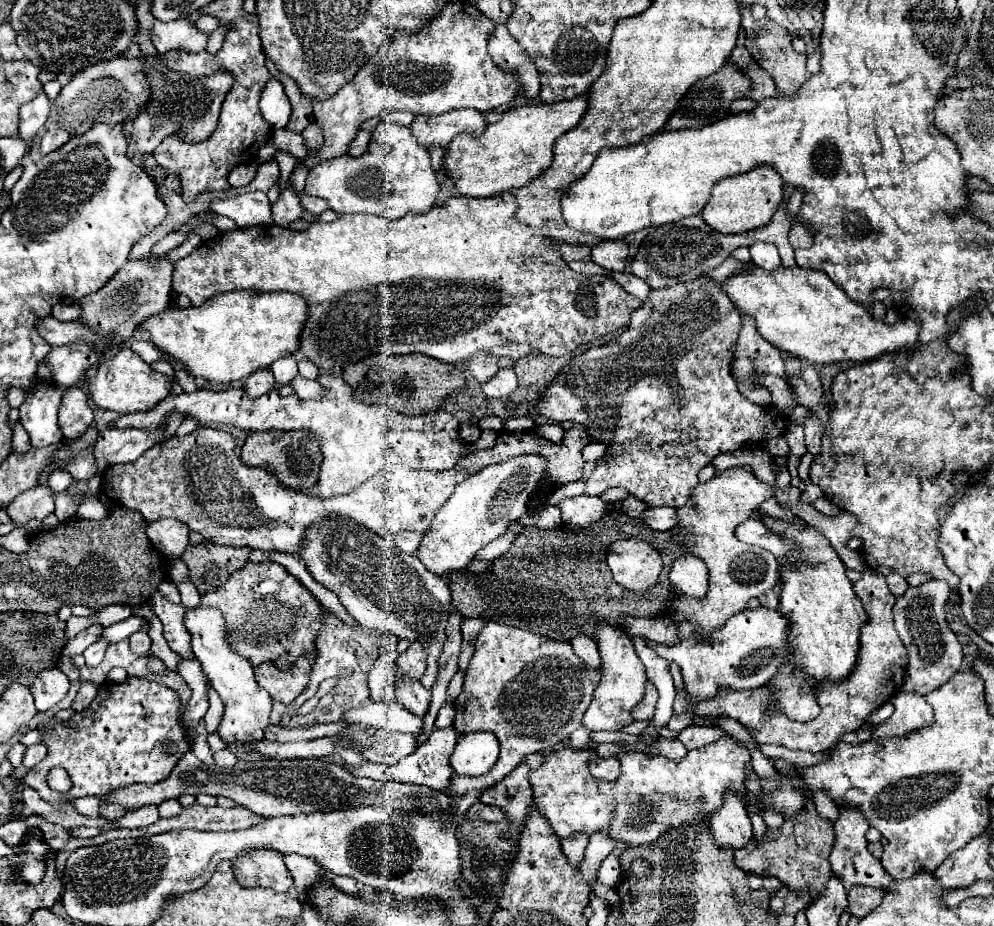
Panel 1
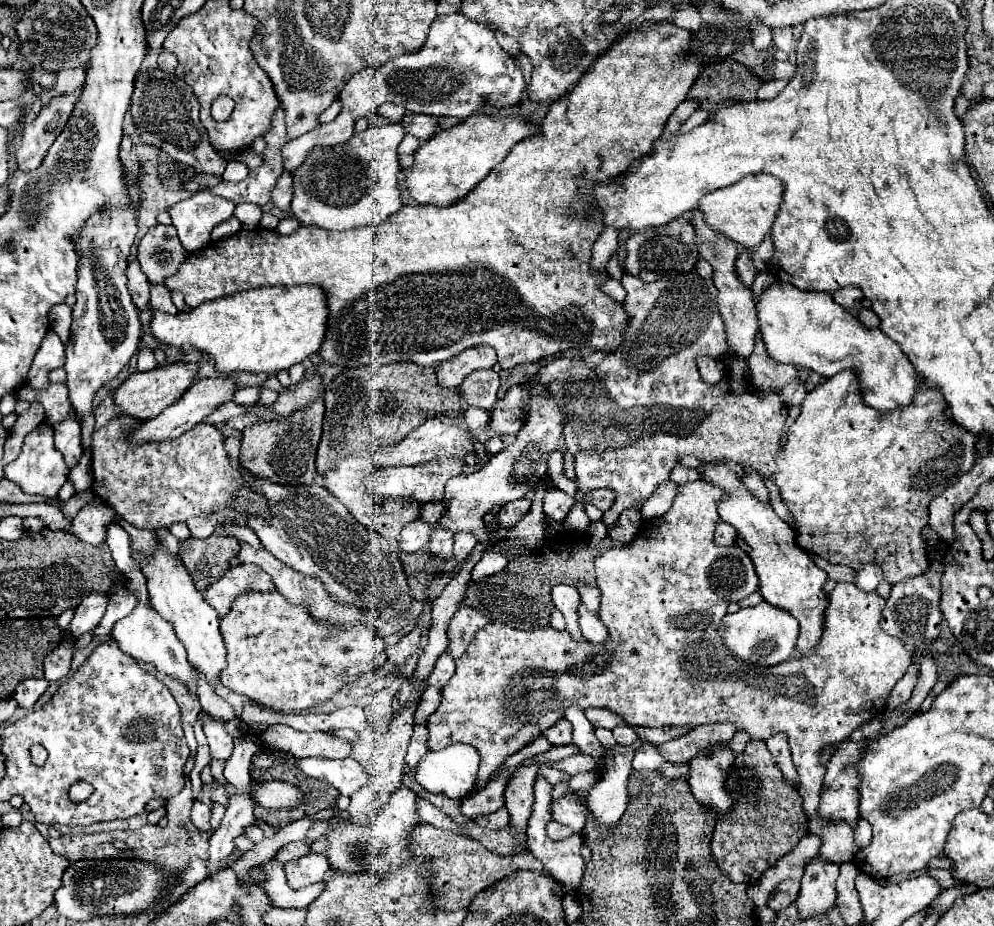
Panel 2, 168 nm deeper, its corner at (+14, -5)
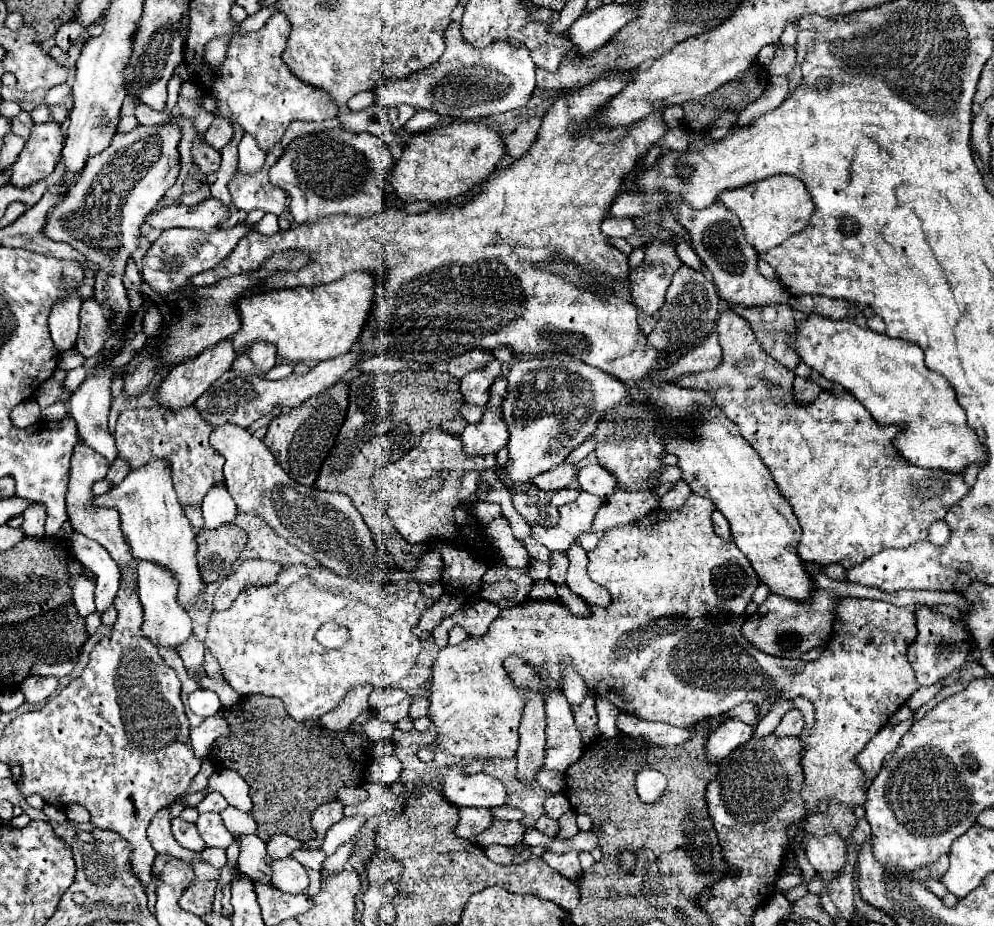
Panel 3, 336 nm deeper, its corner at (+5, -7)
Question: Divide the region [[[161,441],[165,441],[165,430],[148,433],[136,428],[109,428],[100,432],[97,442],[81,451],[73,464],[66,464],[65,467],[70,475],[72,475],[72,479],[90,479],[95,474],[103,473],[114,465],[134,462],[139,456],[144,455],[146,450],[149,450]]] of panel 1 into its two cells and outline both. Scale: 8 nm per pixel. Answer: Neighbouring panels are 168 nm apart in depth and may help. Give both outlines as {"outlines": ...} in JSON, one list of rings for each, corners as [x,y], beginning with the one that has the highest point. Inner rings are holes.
{"outlines":[[[[136,428],[103,430],[93,445],[95,466],[103,473],[114,465],[132,463],[161,441],[165,441],[165,430],[151,433]]],[[[93,445],[81,451],[73,464],[66,464],[66,469],[72,475],[72,479],[86,480],[92,478],[95,474],[99,474],[97,466],[93,458]]]]}

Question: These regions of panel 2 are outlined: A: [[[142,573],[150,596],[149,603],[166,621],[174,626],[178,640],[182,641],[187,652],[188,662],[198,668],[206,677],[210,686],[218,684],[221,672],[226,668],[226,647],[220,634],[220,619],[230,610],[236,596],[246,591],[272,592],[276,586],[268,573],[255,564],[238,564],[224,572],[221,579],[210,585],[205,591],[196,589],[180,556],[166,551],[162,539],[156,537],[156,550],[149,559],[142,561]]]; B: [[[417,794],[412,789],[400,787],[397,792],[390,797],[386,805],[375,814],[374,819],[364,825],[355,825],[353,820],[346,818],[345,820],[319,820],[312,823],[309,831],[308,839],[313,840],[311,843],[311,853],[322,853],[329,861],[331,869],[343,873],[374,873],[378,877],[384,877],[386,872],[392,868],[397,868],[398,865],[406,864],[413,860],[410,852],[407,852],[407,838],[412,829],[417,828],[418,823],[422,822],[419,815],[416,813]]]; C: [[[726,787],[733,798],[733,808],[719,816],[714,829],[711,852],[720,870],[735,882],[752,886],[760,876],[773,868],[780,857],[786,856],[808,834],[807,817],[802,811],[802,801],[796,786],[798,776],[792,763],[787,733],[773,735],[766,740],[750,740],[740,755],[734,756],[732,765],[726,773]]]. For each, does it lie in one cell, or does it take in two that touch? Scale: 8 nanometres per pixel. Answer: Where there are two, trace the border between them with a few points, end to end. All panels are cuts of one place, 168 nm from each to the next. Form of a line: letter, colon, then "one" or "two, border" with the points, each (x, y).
A: two, border (203, 592), (203, 598), (221, 617)
B: one
C: two, border (765, 740), (766, 748), (777, 766), (795, 787)

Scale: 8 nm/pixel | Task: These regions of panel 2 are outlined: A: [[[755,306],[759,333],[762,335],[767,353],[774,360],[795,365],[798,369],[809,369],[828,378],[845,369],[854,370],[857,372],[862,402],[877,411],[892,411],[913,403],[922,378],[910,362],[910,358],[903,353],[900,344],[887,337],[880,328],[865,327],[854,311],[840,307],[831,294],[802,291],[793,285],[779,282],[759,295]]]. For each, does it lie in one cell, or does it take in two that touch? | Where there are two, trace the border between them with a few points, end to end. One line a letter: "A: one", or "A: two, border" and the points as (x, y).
A: one

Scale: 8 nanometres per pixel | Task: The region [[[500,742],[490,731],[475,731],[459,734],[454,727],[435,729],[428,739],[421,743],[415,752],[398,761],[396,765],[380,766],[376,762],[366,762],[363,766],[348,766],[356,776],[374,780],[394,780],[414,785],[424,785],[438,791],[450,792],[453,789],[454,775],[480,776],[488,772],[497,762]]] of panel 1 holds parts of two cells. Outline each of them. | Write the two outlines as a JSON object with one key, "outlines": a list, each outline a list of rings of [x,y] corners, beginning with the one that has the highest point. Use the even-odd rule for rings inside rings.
{"outlines":[[[[454,727],[435,729],[428,739],[421,743],[415,752],[408,757],[398,761],[396,765],[380,766],[376,762],[366,762],[363,766],[348,766],[356,776],[372,778],[374,780],[388,781],[394,780],[402,783],[414,785],[424,785],[438,791],[450,792],[453,789],[452,778],[455,775],[450,766],[450,756],[461,734]]],[[[490,731],[462,734],[450,756],[450,766],[455,775],[480,776],[497,762],[500,742]]]]}

